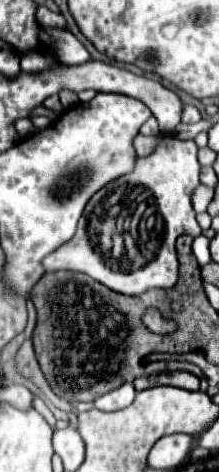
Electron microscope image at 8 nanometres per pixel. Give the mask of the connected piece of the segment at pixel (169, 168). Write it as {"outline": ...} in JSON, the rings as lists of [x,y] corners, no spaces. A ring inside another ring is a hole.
{"outline":[[[166,134],[162,140],[158,140],[152,154],[144,158],[140,156],[136,158],[132,172],[108,182],[104,188],[100,188],[100,192],[92,196],[92,200],[88,200],[86,210],[78,222],[76,236],[72,236],[68,244],[62,244],[60,248],[56,248],[52,256],[44,258],[42,262],[44,270],[46,272],[54,272],[54,270],[84,272],[92,276],[94,280],[98,280],[100,284],[108,286],[110,290],[128,294],[128,296],[146,292],[150,288],[172,288],[178,280],[178,258],[176,258],[176,248],[174,248],[176,238],[180,234],[190,234],[190,236],[202,234],[196,222],[196,212],[190,202],[192,190],[200,184],[200,164],[198,164],[196,152],[198,152],[198,146],[194,144],[194,140],[180,140],[172,134]],[[104,232],[118,232],[120,236],[124,236],[126,232],[132,236],[132,244],[124,248],[124,254],[116,254],[112,246],[104,248]]]}

